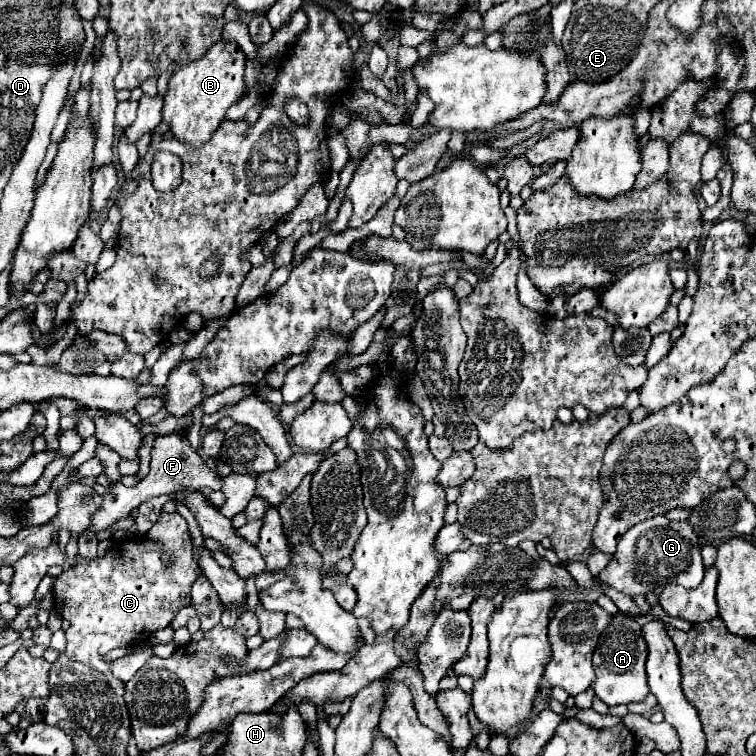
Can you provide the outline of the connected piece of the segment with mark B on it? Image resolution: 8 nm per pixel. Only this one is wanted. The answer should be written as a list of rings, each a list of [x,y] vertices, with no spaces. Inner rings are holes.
[[[215,42],[199,60],[179,68],[169,78],[169,90],[163,104],[163,120],[171,124],[177,140],[191,146],[205,144],[219,128],[231,104],[245,94],[245,54],[237,42]]]

